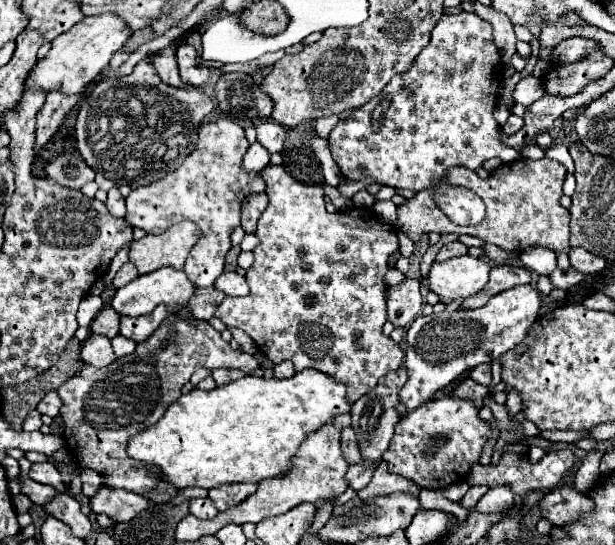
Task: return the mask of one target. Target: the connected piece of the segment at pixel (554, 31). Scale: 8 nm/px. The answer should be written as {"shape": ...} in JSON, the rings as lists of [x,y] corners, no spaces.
{"shape":[[[562,19],[556,23],[556,25],[546,25],[546,29],[542,31],[540,35],[540,47],[542,49],[554,49],[560,41],[564,41],[566,37],[574,37],[574,35],[580,35],[584,37],[584,31],[586,27],[576,27],[576,29],[568,29],[564,27]]]}

